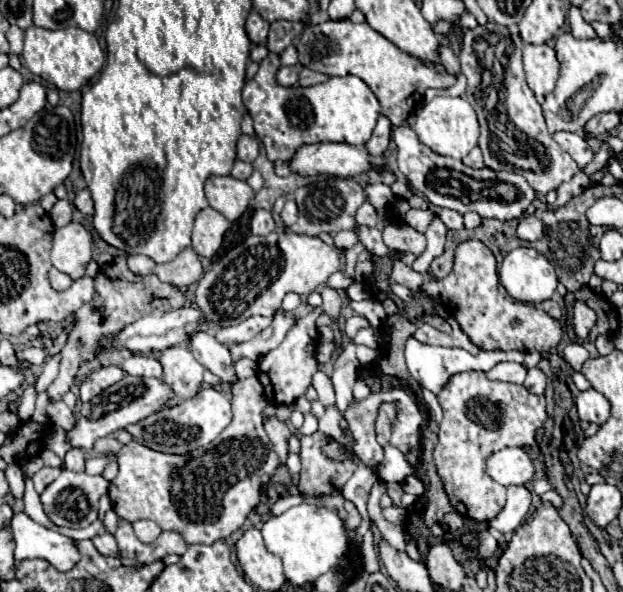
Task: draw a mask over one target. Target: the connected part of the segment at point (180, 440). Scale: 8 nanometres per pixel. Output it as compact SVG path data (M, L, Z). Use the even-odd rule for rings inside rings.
M202 387L192 399L184 401L182 405L156 411L150 417L142 419L140 423L128 425L126 429L134 435L138 443L154 451L184 455L188 451L194 451L200 445L208 445L210 441L214 441L228 427L230 419L232 419L230 397L226 393L216 391L214 387Z

